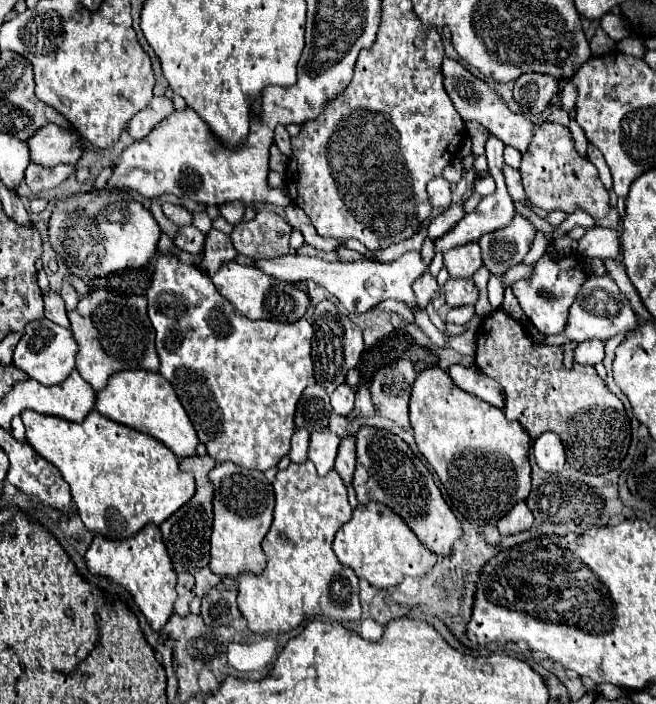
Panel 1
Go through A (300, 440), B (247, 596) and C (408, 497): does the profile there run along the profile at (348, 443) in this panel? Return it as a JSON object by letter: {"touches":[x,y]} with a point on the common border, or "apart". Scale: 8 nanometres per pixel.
{"A":"apart","B":{"touches":[340,476]},"C":{"touches":[355,459]}}

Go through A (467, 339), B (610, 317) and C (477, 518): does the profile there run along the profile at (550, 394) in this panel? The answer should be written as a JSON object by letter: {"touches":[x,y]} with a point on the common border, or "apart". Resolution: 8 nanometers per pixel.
{"A":{"touches":[476,343]},"B":{"touches":[552,344]},"C":{"touches":[517,422]}}

